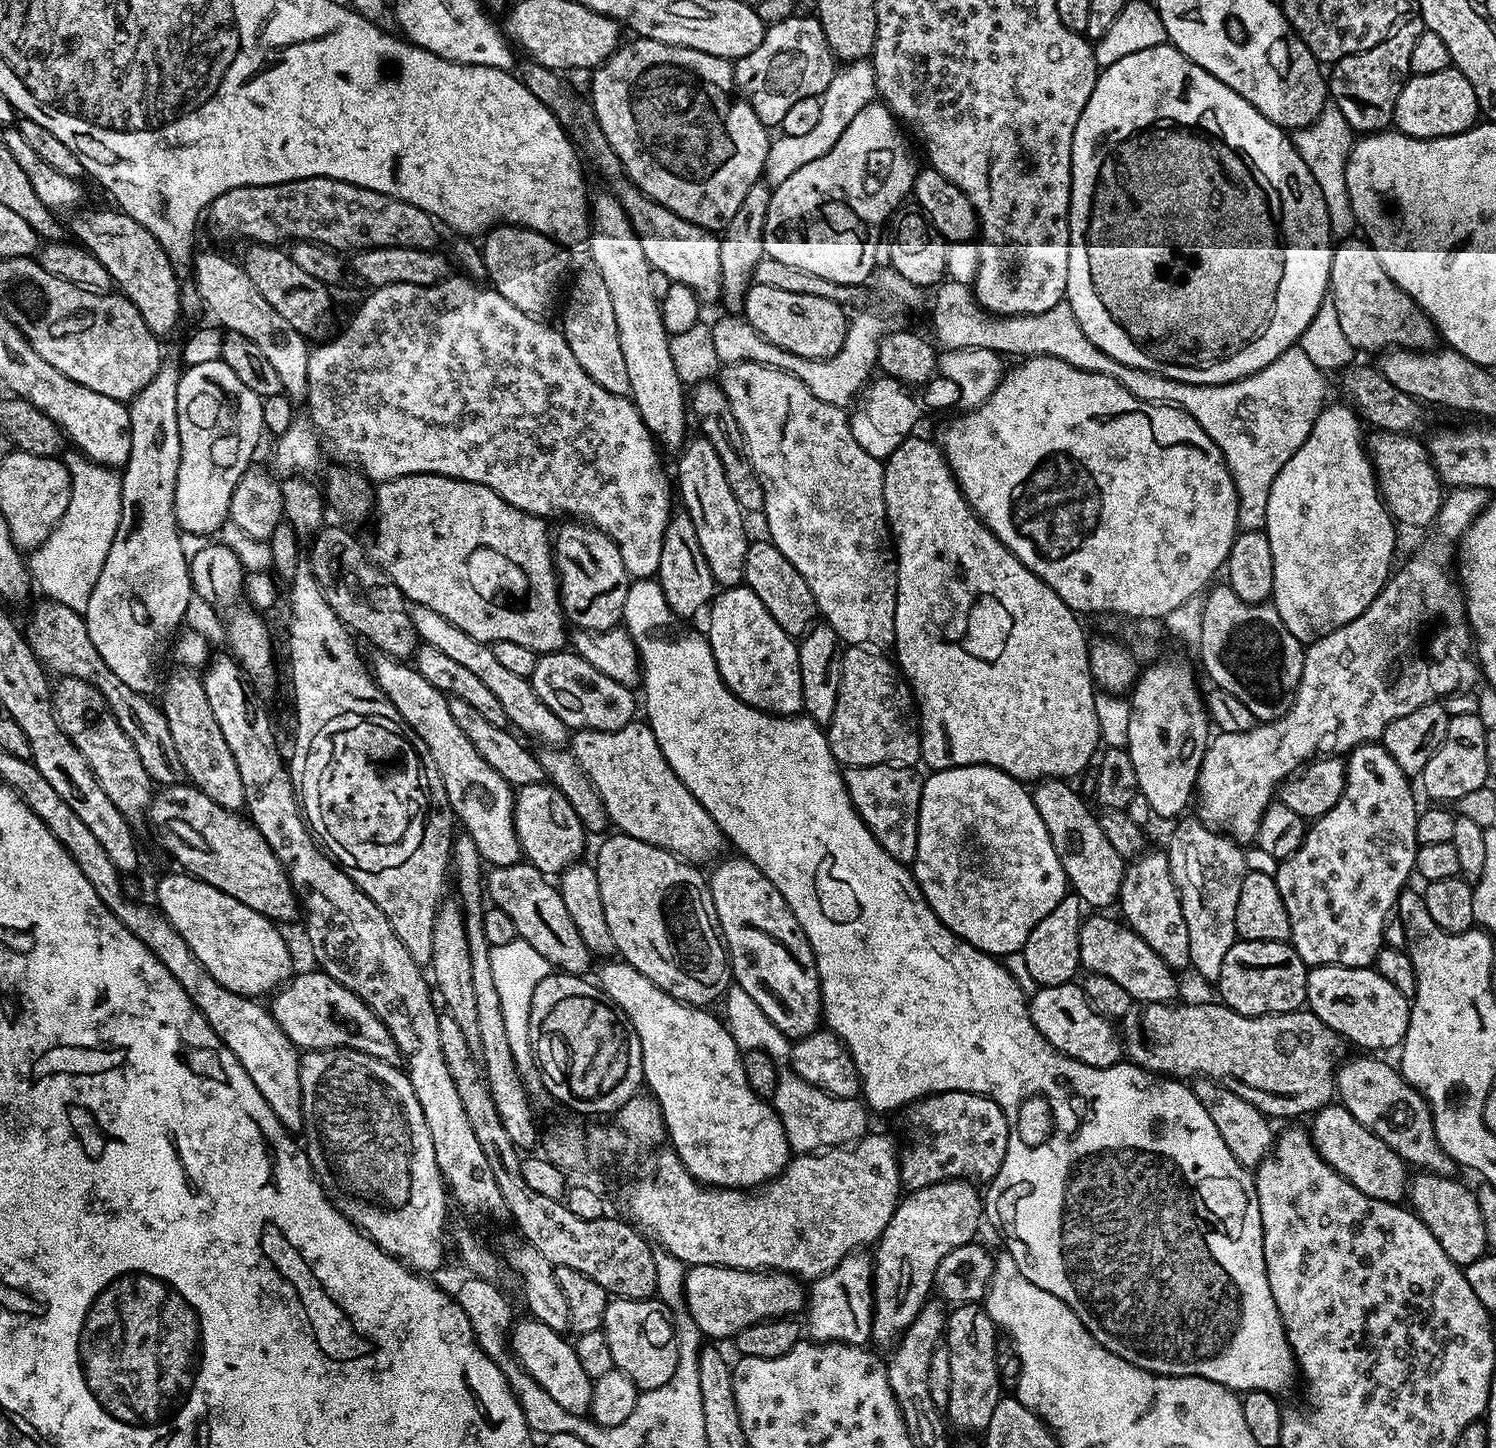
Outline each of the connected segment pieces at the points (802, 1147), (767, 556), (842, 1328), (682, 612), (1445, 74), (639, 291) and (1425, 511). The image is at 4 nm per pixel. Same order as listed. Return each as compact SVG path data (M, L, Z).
M805 1081L800 1084L800 1096L774 1094L770 1100L772 1104L780 1100L780 1108L776 1112L784 1112L784 1117L780 1119L782 1123L788 1120L788 1128L784 1133L789 1149L796 1154L814 1152L821 1146L848 1146L869 1131L869 1113L859 1099L838 1100Z
M767 538L753 539L748 546L746 566L744 567L743 583L758 598L762 598L762 606L774 614L774 622L786 630L786 634L793 638L803 638L817 623L818 613L814 594L810 594L810 586L806 586L806 578L790 566L790 562L772 545Z
M857 1250L852 1252L834 1270L820 1276L817 1280L811 1281L810 1291L806 1296L806 1313L808 1312L808 1328L806 1324L806 1336L809 1341L830 1344L858 1344L867 1345L872 1338L872 1314L874 1301L872 1299L872 1269L874 1260L867 1251Z
M683 510L673 515L668 533L664 536L658 583L670 610L674 610L674 614L681 618L696 616L700 611L703 613L717 595L718 585L710 574L710 566L706 566L706 554L702 554L694 522Z
M1453 66L1438 70L1438 74L1409 75L1408 81L1402 86L1402 94L1398 94L1392 124L1395 131L1407 136L1419 140L1433 140L1462 134L1477 123L1480 115L1480 103L1474 94L1474 86L1470 86L1466 74Z
M605 194L591 201L590 228L591 263L602 274L602 282L606 282L606 290L610 290L610 302L614 302L614 319L618 321L618 342L622 342L622 358L626 358L626 374L630 378L630 399L653 437L660 439L662 444L664 442L670 448L681 449L688 436L686 416L688 418L690 404L686 399L686 385L678 378L678 370L674 370L674 358L670 358L670 337L664 325L662 304L657 300L650 283L653 268L646 262L642 242L638 242L626 210L622 210L615 196Z
M1373 431L1367 437L1366 447L1372 457L1372 466L1376 470L1376 479L1380 486L1380 495L1397 525L1409 524L1412 528L1424 528L1435 524L1436 515L1444 504L1445 485L1436 467L1432 465L1423 439L1403 432Z

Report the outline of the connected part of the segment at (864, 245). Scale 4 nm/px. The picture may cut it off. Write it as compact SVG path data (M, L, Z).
M873 102L862 106L862 110L858 110L858 114L854 114L854 118L850 118L850 126L846 126L846 130L842 130L842 138L838 138L838 142L834 142L834 146L830 146L830 150L826 154L822 154L822 158L814 158L814 162L806 162L806 166L802 166L798 170L794 170L794 174L790 174L790 178L786 178L782 183L772 188L772 197L770 198L770 210L766 214L766 226L764 227L764 255L770 259L778 259L783 265L797 267L798 270L809 271L810 274L816 274L820 278L829 279L830 282L842 284L863 285L867 276L876 268L876 251L880 248L880 231L884 228L884 223L888 220L888 215L903 202L909 199L912 183L916 180L918 171L918 163L912 157L912 152L908 149L908 144L904 141L904 136L900 133L901 125L898 123L892 111L888 109L888 105L883 102Z

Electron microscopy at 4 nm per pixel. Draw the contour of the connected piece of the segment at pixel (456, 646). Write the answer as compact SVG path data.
M416 606L411 609L411 613L419 639L442 650L442 654L454 658L454 662L459 662L461 666L467 666L491 690L494 698L502 702L502 710L506 710L508 723L513 729L521 728L526 735L541 740L539 743L544 746L564 746L569 743L568 725L562 722L562 718L558 718L558 714L554 714L554 710L550 710L550 706L546 706L546 702L542 702L542 698L538 698L538 694L534 694L534 686L529 677L519 676L502 667L498 658L494 658L491 644L483 644L478 642L478 638L470 638L466 630L458 630L454 622L446 622L442 614L434 614L434 610L429 608Z

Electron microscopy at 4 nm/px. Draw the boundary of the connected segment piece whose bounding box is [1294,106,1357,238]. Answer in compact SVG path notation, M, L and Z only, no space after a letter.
M1335 106L1325 107L1314 123L1306 125L1295 133L1294 143L1302 162L1306 162L1310 174L1314 174L1318 190L1322 190L1333 237L1351 237L1357 223L1356 215L1352 213L1350 206L1350 194L1346 190L1346 162L1348 155L1352 153L1354 133L1346 118L1342 118L1342 110L1338 110Z

